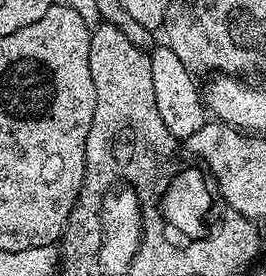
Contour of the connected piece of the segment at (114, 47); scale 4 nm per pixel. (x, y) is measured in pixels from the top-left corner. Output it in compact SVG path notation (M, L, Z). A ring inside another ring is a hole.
M101 22L89 35L89 67L91 80L95 84L97 107L94 119L91 120L90 131L87 133L86 156L97 167L105 168L97 174L95 197L100 202L105 202L105 198L109 198L109 206L113 206L113 202L117 202L117 206L125 202L125 209L129 210L129 198L113 198L109 190L117 190L117 186L121 186L121 178L129 178L129 174L149 174L153 166L157 166L157 172L160 172L170 161L178 139L167 131L159 108L156 107L149 54L142 47L131 44L131 40L127 40L127 36L123 36L123 32L119 32L119 28L115 28L109 22Z

